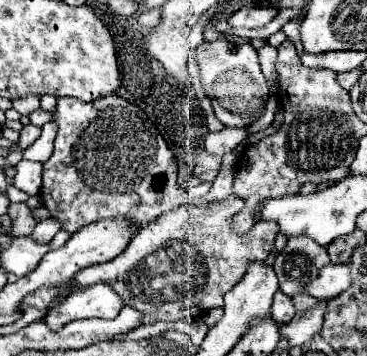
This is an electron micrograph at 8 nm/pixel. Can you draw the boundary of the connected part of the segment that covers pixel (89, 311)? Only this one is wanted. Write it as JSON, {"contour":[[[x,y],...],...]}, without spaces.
{"contour":[[[98,283],[72,293],[68,299],[64,299],[64,303],[54,307],[54,311],[46,315],[46,325],[52,331],[60,331],[62,325],[76,319],[90,319],[90,317],[114,319],[120,313],[122,305],[124,305],[122,299],[114,293],[110,285]]]}

